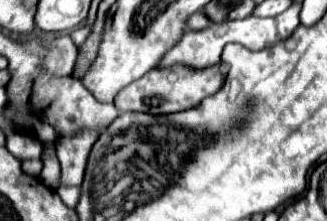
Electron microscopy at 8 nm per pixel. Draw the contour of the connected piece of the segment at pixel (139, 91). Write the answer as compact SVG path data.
M175 63L171 67L157 67L149 71L149 75L143 75L137 79L137 83L131 83L117 95L115 107L119 111L143 111L153 115L165 115L165 113L177 113L195 107L201 103L201 99L215 95L225 83L225 75L219 65L205 67L205 69L193 69L183 63Z

